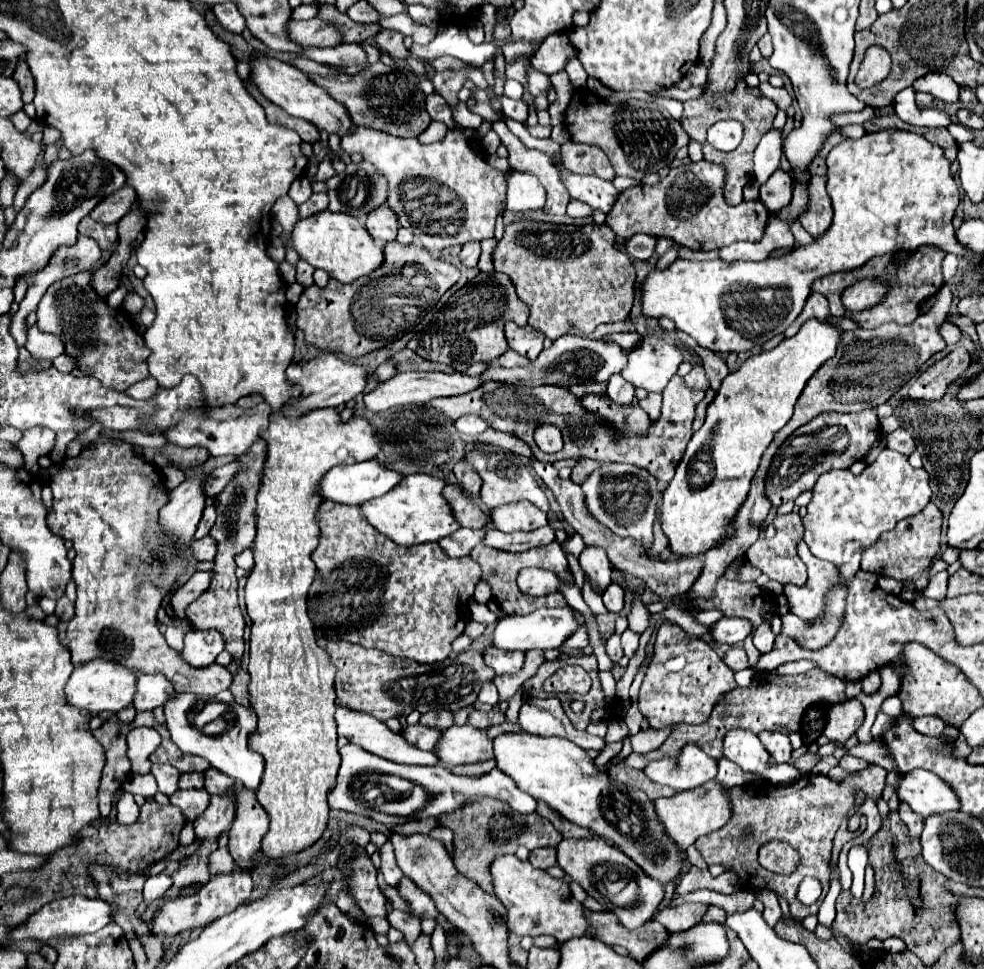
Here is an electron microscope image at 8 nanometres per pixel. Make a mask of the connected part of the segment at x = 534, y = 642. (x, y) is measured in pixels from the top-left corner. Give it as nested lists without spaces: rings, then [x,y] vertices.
[[[570,605],[554,607],[554,609],[540,607],[528,615],[508,615],[500,619],[494,629],[494,645],[500,649],[518,649],[518,651],[560,649],[560,645],[580,629],[574,615],[576,615],[576,609],[572,609]]]

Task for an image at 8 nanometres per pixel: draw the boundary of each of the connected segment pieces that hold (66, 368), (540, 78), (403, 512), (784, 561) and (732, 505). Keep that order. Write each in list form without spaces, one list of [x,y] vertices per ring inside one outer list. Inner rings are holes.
[[[62,353],[60,357],[56,357],[52,363],[54,363],[54,367],[56,367],[58,371],[62,371],[62,373],[70,373],[70,371],[76,369],[76,359],[72,359],[72,357],[66,355],[66,353]]]
[[[530,67],[530,71],[528,71],[528,85],[530,85],[530,91],[532,91],[534,97],[538,97],[538,95],[548,95],[548,91],[550,91],[550,87],[552,87],[550,77],[544,75],[544,73],[540,73],[540,71],[534,71],[532,67]]]
[[[406,475],[404,483],[400,483],[396,491],[370,499],[368,503],[362,503],[360,507],[364,515],[368,517],[368,521],[378,531],[382,531],[386,537],[390,537],[398,545],[410,547],[410,545],[428,543],[428,541],[440,541],[444,537],[450,537],[456,529],[460,529],[460,523],[456,521],[450,503],[444,499],[444,487],[446,487],[446,481],[434,475]]]
[[[788,513],[788,515],[776,515],[774,519],[774,527],[776,527],[776,535],[772,539],[758,539],[748,551],[746,557],[748,561],[758,567],[764,575],[768,575],[770,579],[782,583],[782,585],[806,585],[808,579],[808,571],[806,565],[802,563],[802,559],[796,553],[798,543],[804,539],[804,527],[802,527],[802,519],[798,513]]]
[[[810,319],[802,325],[802,329],[792,339],[784,339],[772,351],[750,355],[736,373],[724,379],[716,399],[708,407],[704,425],[690,439],[684,459],[678,463],[676,475],[666,487],[662,497],[660,525],[662,525],[662,531],[670,535],[668,549],[674,555],[690,557],[690,555],[706,553],[708,549],[718,547],[726,537],[734,535],[734,527],[732,527],[734,517],[748,497],[750,481],[758,469],[762,453],[770,445],[774,433],[782,429],[792,417],[794,403],[800,397],[806,381],[818,371],[818,367],[826,359],[832,359],[832,355],[836,355],[836,343],[840,339],[840,333],[842,329],[826,321],[820,323],[818,319]]]

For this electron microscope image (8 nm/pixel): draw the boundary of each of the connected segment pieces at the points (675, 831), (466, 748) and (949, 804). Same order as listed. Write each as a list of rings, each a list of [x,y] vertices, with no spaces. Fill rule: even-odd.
[[[710,779],[696,789],[680,791],[672,797],[660,797],[654,801],[654,805],[656,805],[656,813],[660,815],[660,821],[664,823],[668,835],[672,835],[672,839],[676,839],[676,843],[680,843],[680,847],[684,849],[690,847],[698,837],[722,829],[732,817],[732,805],[728,799],[728,791],[716,779]]]
[[[454,725],[444,731],[440,737],[440,747],[436,747],[436,755],[440,755],[442,765],[464,765],[464,763],[480,763],[494,759],[492,739],[488,739],[486,729],[476,729],[472,725]]]
[[[916,769],[906,775],[888,773],[888,785],[898,785],[900,801],[908,803],[914,813],[928,817],[946,811],[958,811],[960,799],[952,787],[926,769]]]

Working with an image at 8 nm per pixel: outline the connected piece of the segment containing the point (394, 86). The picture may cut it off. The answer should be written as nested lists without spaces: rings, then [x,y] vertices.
[[[406,61],[396,63],[396,67],[374,63],[358,75],[348,75],[342,71],[342,67],[336,67],[330,75],[322,77],[312,73],[310,79],[324,87],[334,99],[340,99],[340,103],[348,107],[352,119],[356,119],[356,123],[362,127],[392,133],[396,137],[418,137],[432,121],[424,107],[426,95],[420,89],[420,79],[416,73],[412,73]]]

